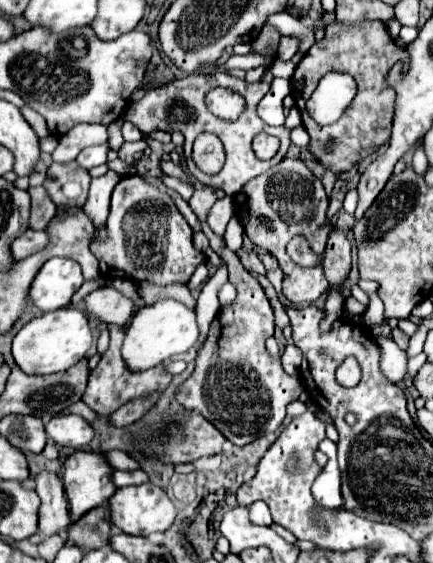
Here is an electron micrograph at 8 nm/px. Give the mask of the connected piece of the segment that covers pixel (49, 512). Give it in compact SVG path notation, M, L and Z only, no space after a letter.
M42 472L36 476L36 494L42 500L40 506L40 532L50 538L72 524L68 502L64 498L62 482L52 472Z

